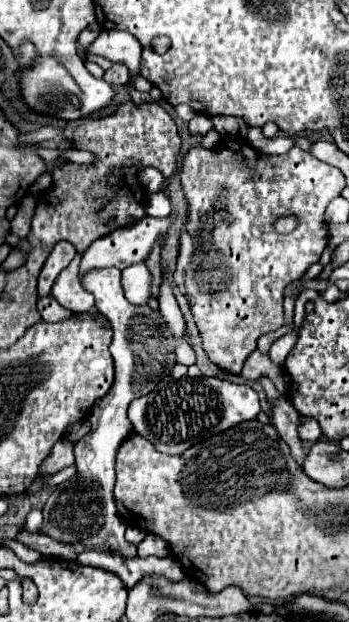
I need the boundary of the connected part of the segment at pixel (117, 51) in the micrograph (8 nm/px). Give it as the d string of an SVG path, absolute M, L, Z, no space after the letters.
M103 30L99 38L85 48L85 54L99 54L109 58L111 62L125 64L133 76L139 76L141 46L139 46L139 40L135 40L127 32Z

